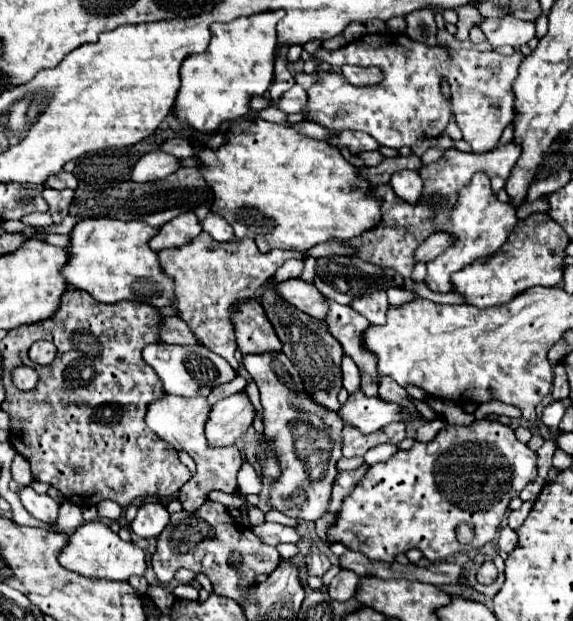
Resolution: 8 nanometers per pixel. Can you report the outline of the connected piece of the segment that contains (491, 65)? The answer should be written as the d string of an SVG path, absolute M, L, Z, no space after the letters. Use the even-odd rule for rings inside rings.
M386 31L366 35L336 51L318 49L316 57L338 67L350 63L360 67L378 67L384 73L384 79L378 85L362 89L340 81L316 81L306 91L308 105L304 109L304 121L318 123L326 129L364 131L372 135L380 145L400 149L404 145L412 147L418 139L440 137L450 118L454 117L454 121L462 129L462 139L472 147L472 151L476 153L478 137L478 153L486 153L496 147L502 131L514 119L512 81L518 75L522 53L500 55L480 53L474 49L452 51L450 47L428 47L420 41L410 39L408 35ZM448 70L453 70L453 76L457 76L458 113L452 113L452 101L442 95L442 79L448 79Z

